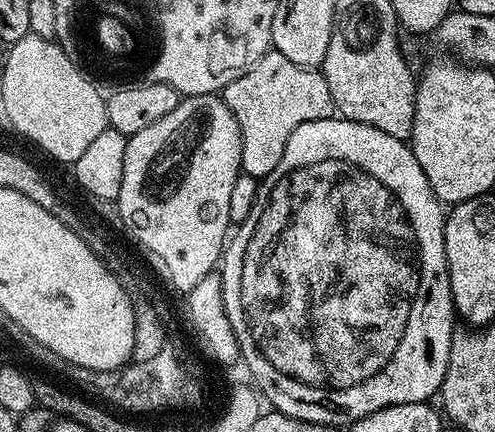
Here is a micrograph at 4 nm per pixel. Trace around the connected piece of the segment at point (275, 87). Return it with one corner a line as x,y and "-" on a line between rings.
273,48
263,54
249,72
230,82
221,91
221,97
229,112
233,112
241,132
241,171
260,180
277,168
285,144
289,144
289,136
293,136
293,128
336,113
322,69
293,64
293,60

